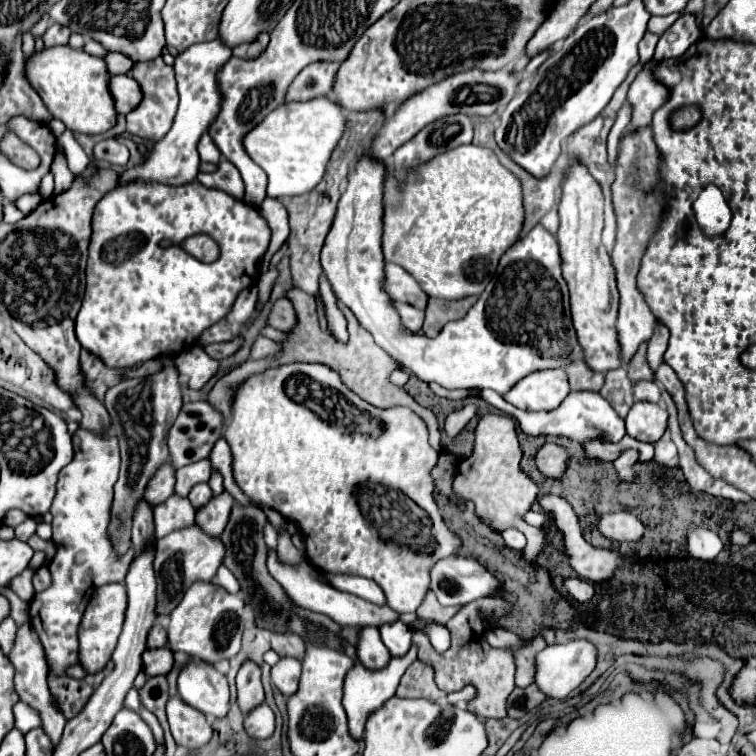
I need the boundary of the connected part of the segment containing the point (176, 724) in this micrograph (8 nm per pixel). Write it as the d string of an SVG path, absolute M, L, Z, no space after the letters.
M172 697L166 705L166 715L170 723L172 737L176 745L182 745L190 751L200 749L212 737L212 727L204 713L186 705L182 699Z

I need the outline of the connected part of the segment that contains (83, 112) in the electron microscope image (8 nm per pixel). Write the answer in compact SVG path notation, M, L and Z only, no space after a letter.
M70 45L44 47L40 53L34 53L26 59L24 75L34 91L38 91L42 97L48 111L70 131L98 135L106 133L116 123L116 113L106 89L106 63L100 57L72 49Z

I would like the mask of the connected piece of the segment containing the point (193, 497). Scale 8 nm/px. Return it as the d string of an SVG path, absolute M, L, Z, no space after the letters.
M196 485L192 491L190 491L190 503L192 503L192 507L198 511L198 509L202 509L210 499L212 499L212 491L210 491L210 487L208 485Z

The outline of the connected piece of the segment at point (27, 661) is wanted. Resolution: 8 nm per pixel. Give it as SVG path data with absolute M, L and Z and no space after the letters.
M24 623L24 625L18 629L16 643L14 643L14 649L12 649L12 653L8 655L8 659L10 659L12 665L16 667L14 685L16 685L16 691L18 691L18 695L20 695L20 701L26 701L32 709L36 709L36 711L40 713L42 729L44 729L44 733L50 737L52 745L56 747L56 745L60 743L60 737L62 737L66 719L64 719L64 715L58 711L58 707L54 705L52 693L50 693L50 689L48 689L48 681L46 681L48 665L46 665L46 659L44 659L44 649L42 649L42 643L38 641L38 635L34 633L34 629L30 629L30 623Z

